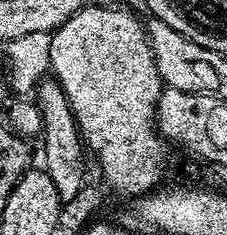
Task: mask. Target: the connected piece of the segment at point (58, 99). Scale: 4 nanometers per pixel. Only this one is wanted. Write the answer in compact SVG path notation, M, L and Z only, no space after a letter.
M47 78L38 85L34 92L34 101L38 105L42 116L40 143L42 143L46 160L46 164L44 164L45 171L52 174L62 202L72 201L86 184L86 180L84 180L86 174L86 158L84 156L86 147L78 129L78 123L75 122L71 104L68 102L67 95L64 94L62 85L53 78Z

